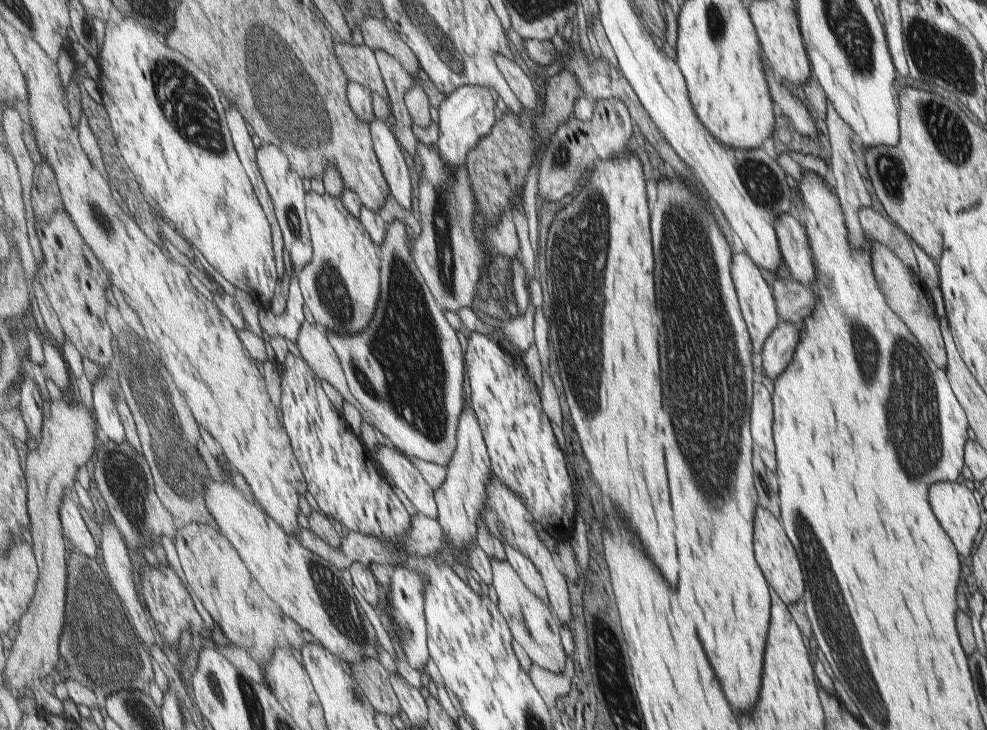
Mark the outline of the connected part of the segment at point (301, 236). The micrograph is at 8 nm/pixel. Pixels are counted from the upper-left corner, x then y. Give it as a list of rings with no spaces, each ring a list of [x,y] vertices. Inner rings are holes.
[[[266,146],[258,150],[256,155],[258,167],[273,199],[276,215],[284,232],[286,250],[291,256],[295,272],[298,274],[314,259],[314,244],[306,215],[307,189],[305,190],[305,182],[303,182],[303,177],[291,168],[289,158],[285,156],[283,150],[279,150],[278,146]]]

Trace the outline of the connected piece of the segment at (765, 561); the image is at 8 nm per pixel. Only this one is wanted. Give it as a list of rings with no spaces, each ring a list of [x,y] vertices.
[[[757,508],[755,522],[759,522],[759,526],[755,526],[754,554],[762,575],[769,588],[773,589],[784,603],[793,604],[803,596],[804,584],[801,568],[799,568],[797,556],[791,548],[791,542],[787,542],[787,536],[781,532],[779,520],[775,520],[767,510]]]

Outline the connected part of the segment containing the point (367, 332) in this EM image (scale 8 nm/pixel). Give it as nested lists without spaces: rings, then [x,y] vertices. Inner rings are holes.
[[[397,219],[388,225],[388,233],[386,239],[381,245],[381,256],[382,256],[382,296],[378,302],[378,310],[374,314],[374,318],[370,322],[370,325],[362,330],[361,333],[349,334],[349,333],[337,333],[333,331],[327,331],[328,339],[331,344],[334,345],[338,352],[339,358],[341,359],[351,392],[353,396],[359,401],[359,411],[363,418],[370,423],[389,440],[390,445],[397,448],[403,454],[408,457],[414,457],[421,461],[427,461],[442,467],[447,468],[450,462],[454,458],[454,454],[458,450],[458,428],[460,427],[460,419],[462,418],[463,411],[465,408],[465,352],[461,348],[461,342],[457,338],[457,332],[453,330],[451,322],[448,318],[445,318],[445,312],[439,308],[437,299],[430,289],[429,282],[423,276],[419,270],[418,264],[414,259],[412,253],[411,238],[407,238],[407,224],[401,219]]]

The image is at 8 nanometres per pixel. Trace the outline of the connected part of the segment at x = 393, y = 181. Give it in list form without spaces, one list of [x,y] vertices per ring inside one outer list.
[[[375,119],[370,129],[375,141],[375,152],[383,165],[384,176],[387,177],[391,194],[399,204],[408,211],[413,208],[413,184],[411,184],[411,170],[405,162],[405,154],[401,150],[401,143],[397,140],[392,128],[381,119]]]

